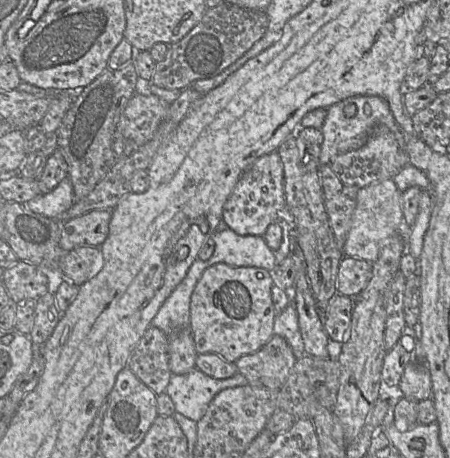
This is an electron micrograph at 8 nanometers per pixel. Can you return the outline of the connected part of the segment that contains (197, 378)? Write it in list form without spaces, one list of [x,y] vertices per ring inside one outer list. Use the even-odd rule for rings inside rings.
[[[198,368],[183,375],[172,375],[166,393],[178,413],[198,422],[209,404],[222,390],[249,384],[241,373],[227,379],[212,378]]]

